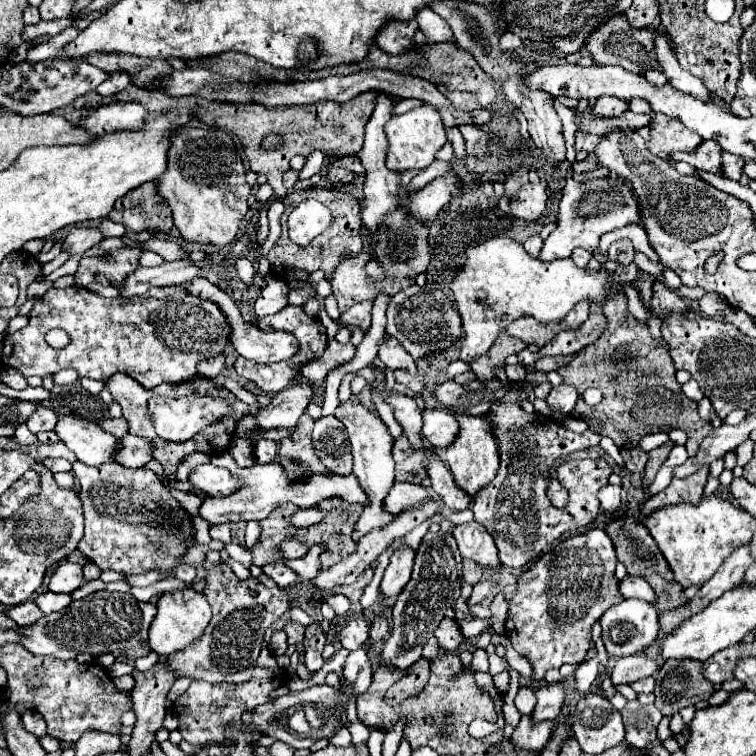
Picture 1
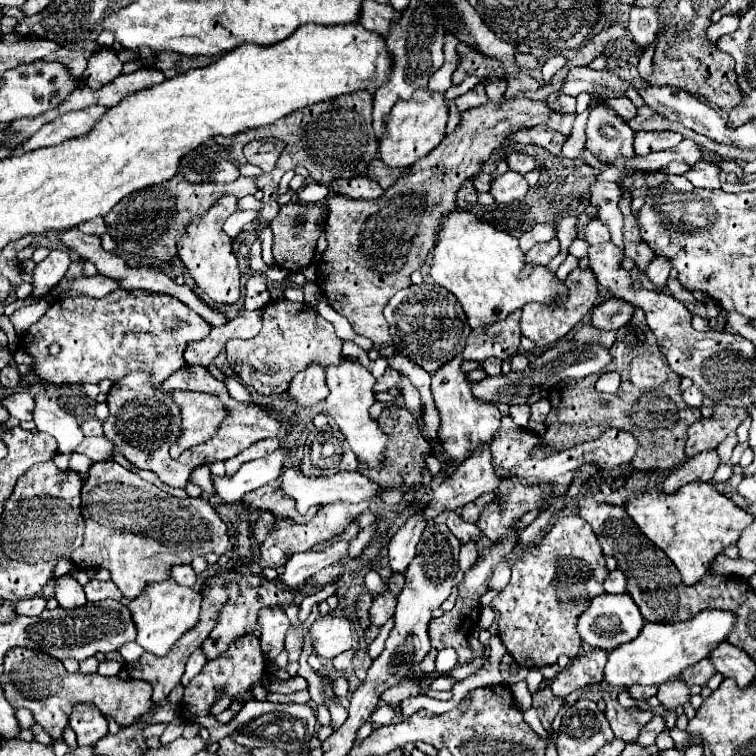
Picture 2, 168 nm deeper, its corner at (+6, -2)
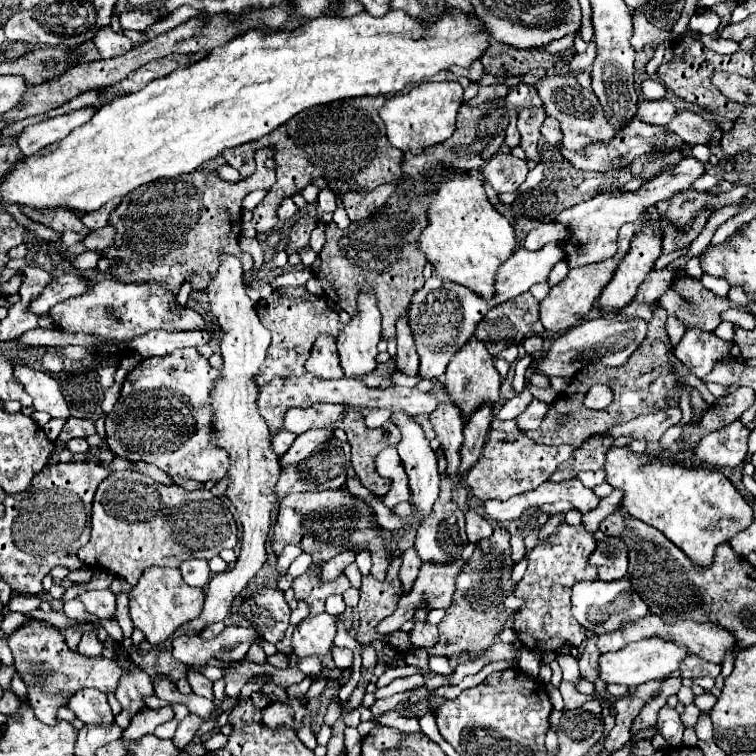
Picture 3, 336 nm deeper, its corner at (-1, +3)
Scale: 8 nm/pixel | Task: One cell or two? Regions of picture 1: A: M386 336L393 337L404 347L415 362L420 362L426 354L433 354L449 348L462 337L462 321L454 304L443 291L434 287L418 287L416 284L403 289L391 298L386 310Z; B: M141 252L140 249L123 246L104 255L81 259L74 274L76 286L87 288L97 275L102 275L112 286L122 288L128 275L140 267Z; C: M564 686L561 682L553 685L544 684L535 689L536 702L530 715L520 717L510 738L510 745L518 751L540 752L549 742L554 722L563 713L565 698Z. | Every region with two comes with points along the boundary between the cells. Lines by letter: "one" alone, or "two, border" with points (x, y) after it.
A: one
B: one
C: two, border (530, 715), (529, 719), (534, 723), (540, 723), (545, 720), (553, 722)

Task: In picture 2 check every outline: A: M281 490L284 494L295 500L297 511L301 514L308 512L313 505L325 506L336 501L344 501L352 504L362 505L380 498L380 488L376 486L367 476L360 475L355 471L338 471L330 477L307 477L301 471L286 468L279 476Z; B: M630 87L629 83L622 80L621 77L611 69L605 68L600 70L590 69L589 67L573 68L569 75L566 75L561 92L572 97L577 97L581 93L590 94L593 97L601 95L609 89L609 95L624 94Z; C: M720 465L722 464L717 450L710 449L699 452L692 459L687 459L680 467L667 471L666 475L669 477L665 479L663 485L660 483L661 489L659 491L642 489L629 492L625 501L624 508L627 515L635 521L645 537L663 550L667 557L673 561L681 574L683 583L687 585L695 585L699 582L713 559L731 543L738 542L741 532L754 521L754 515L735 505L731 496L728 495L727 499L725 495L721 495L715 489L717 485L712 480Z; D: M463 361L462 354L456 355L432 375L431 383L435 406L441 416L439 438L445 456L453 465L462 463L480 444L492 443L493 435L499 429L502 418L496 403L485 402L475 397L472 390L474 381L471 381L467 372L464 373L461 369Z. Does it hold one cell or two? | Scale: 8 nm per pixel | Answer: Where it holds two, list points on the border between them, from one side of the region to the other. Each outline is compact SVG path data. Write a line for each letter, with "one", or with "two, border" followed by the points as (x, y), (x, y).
A: one
B: one
C: two, border (711, 482), (692, 480), (673, 492), (661, 490)
D: one

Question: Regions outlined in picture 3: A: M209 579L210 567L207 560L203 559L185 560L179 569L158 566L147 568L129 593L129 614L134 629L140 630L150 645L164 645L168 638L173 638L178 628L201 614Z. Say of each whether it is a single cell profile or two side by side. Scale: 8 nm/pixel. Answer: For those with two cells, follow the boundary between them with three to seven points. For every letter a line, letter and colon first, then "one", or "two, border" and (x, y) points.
A: two, border (179, 568), (181, 576), (190, 585), (205, 589)

